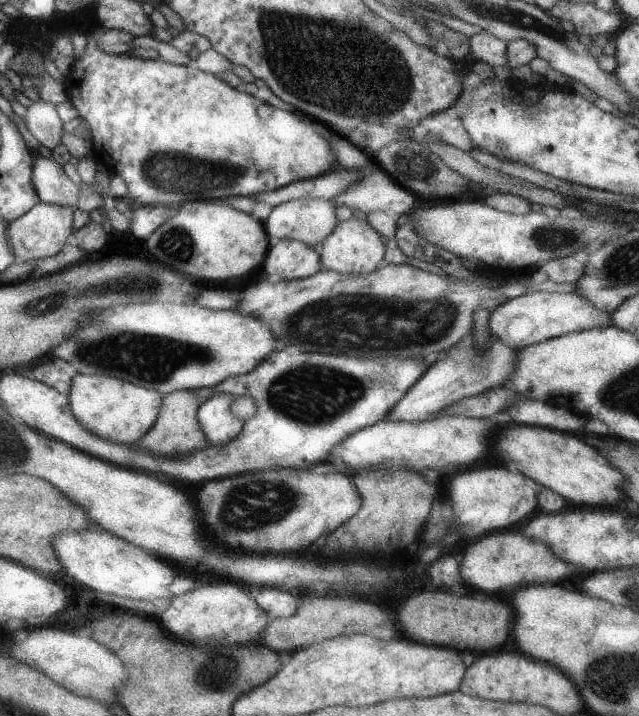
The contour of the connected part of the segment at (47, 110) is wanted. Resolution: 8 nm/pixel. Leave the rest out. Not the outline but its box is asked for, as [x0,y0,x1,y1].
[22,101,64,151]

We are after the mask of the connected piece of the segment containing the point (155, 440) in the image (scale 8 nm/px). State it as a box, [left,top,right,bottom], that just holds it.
[132,390,208,458]

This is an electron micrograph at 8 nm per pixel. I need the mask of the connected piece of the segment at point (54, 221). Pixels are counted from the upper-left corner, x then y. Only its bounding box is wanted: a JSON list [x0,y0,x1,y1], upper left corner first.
[5,201,73,263]

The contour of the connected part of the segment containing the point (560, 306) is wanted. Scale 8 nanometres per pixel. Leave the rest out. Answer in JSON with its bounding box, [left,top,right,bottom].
[487,293,611,350]

